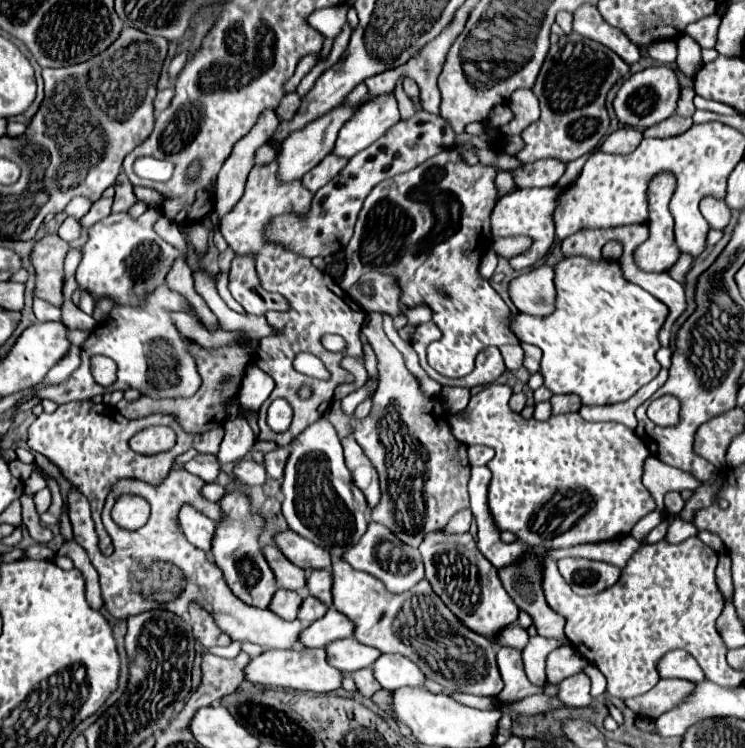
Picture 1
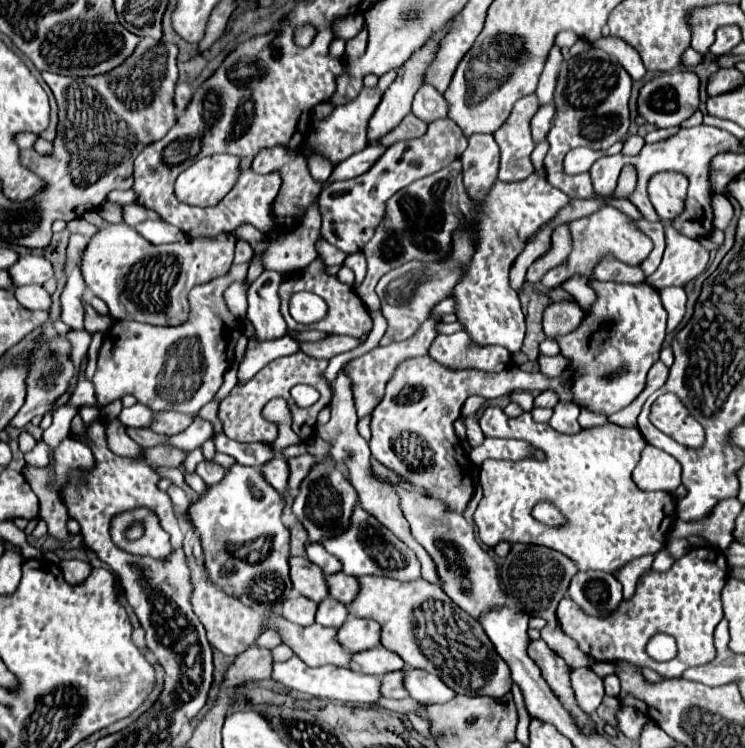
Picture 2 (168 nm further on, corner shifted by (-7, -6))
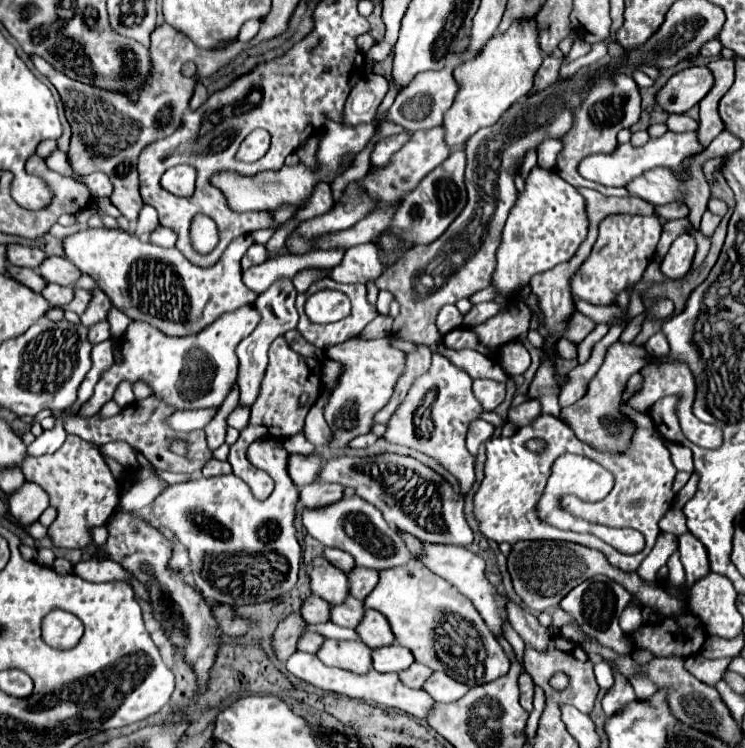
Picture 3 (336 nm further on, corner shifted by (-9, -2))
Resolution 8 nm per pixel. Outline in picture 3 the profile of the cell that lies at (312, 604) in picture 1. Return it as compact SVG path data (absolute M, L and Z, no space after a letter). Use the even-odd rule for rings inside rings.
M347 597L341 605L333 605L331 609L333 609L331 621L333 621L335 625L351 627L351 629L361 621L361 617L363 617L363 613L365 613L363 603L357 601L355 597Z

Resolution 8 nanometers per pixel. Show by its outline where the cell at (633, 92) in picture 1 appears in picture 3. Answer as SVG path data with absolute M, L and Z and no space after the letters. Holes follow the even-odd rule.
M687 67L657 91L655 101L667 113L687 113L707 95L711 85L713 75L707 67Z

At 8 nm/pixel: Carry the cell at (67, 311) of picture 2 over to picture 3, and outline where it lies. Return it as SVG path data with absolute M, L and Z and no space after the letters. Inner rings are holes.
M91 289L91 301L89 301L85 313L81 315L81 323L85 323L89 327L97 321L103 321L107 317L109 309L111 309L109 297L101 289Z

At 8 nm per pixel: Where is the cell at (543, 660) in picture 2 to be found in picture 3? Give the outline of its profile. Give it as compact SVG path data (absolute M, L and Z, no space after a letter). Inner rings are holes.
M509 603L507 615L509 615L511 627L519 633L525 645L533 645L533 649L545 649L545 645L549 645L547 627L541 627L537 617L531 611L521 609L515 603Z

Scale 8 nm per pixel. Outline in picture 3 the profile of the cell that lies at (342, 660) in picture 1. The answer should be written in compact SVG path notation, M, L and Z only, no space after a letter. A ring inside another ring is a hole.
M393 643L387 647L373 649L373 669L381 673L399 673L413 663L413 655L409 649Z

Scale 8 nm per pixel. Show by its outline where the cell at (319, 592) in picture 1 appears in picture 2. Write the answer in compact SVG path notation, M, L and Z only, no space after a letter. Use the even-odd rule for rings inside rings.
M339 571L335 575L329 575L327 583L329 583L329 595L335 597L337 601L343 601L345 605L351 603L357 597L359 589L361 589L359 581L355 577L345 575L343 571Z

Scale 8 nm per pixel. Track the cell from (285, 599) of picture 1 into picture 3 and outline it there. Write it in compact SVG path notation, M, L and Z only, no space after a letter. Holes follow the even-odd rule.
M309 595L303 601L299 613L301 613L301 617L305 617L307 623L323 623L323 621L329 621L329 609L331 609L331 605L327 601L323 601L317 595Z

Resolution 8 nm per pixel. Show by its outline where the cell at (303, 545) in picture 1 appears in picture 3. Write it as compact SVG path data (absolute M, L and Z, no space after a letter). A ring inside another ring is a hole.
M325 549L323 551L323 555L325 555L325 559L329 561L329 563L333 563L337 569L341 569L341 571L351 571L353 567L355 567L355 561L353 561L353 557L349 555L349 553L345 553L345 551L341 551L341 549Z

